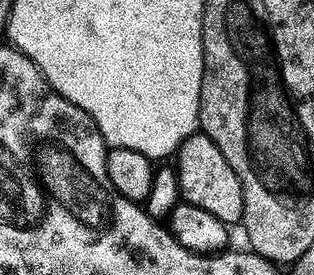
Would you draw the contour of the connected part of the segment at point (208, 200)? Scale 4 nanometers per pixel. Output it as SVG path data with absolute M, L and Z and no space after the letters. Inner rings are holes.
M197 134L181 144L174 160L180 174L180 195L187 203L206 210L206 214L214 214L226 225L239 225L244 219L244 195L242 182L238 182L238 174L230 170L230 162L222 158L222 150L214 146L209 136Z

